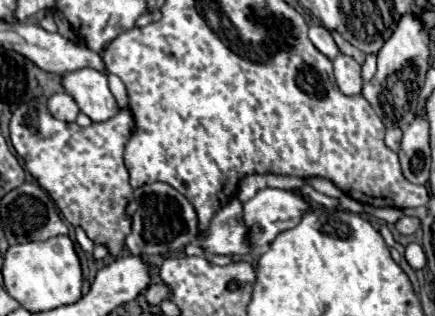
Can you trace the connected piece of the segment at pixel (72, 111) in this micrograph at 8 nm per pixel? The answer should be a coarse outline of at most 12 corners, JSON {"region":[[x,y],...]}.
{"region":[[68,93],[46,99],[46,109],[60,121],[74,121],[80,111]]}

